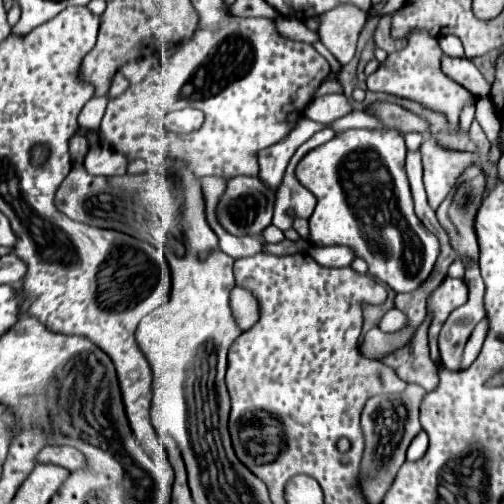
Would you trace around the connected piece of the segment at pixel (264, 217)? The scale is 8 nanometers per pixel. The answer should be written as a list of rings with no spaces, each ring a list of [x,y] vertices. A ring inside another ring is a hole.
[[[235,176],[227,182],[227,192],[223,194],[219,206],[217,206],[217,216],[223,228],[227,228],[235,236],[243,234],[261,234],[273,220],[273,208],[275,208],[275,196],[277,192],[267,188],[261,178],[253,176]]]

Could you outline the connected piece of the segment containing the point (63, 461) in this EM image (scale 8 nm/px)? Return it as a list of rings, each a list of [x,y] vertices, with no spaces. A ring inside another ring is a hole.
[[[45,446],[37,456],[39,462],[55,462],[67,470],[77,470],[83,464],[83,454],[71,446]]]

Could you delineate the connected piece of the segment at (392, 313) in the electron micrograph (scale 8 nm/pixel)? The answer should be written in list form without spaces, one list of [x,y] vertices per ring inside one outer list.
[[[393,308],[393,310],[389,310],[389,312],[383,316],[383,320],[379,322],[379,328],[381,328],[381,332],[391,334],[391,332],[399,332],[399,330],[403,330],[407,324],[409,324],[407,316],[401,314],[397,308]]]

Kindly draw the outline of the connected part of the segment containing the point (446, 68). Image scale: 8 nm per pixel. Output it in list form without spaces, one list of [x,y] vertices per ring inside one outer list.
[[[441,58],[441,68],[447,76],[451,76],[455,82],[465,86],[469,92],[477,94],[479,98],[491,96],[491,84],[485,80],[485,76],[479,72],[479,68],[467,60],[467,58]]]

